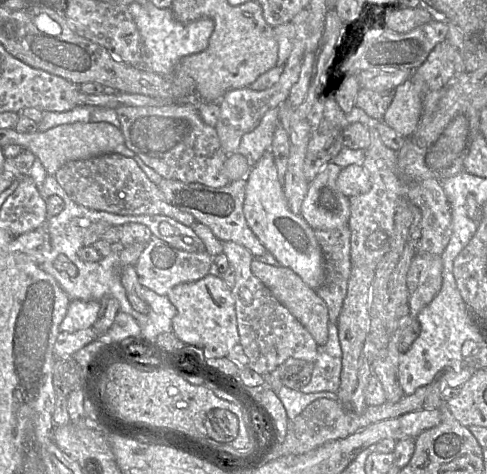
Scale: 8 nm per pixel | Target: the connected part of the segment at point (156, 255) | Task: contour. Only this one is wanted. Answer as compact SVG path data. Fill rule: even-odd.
M152 237L134 266L138 281L143 288L147 288L158 295L167 296L168 292L174 286L198 281L209 275L213 258L207 251L198 253L187 252L174 248L162 240Z

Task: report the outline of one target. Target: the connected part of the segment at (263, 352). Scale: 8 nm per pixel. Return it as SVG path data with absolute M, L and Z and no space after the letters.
M222 243L223 254L235 272L232 296L239 333L239 344L248 357L248 368L260 375L269 374L289 358L314 363L318 345L301 323L272 295L269 289L251 271L253 255L240 244Z

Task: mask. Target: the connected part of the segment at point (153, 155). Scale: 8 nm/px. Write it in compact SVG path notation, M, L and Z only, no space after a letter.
M119 105L115 111L124 137L124 145L164 179L201 183L213 188L227 186L230 181L224 174L224 163L228 155L220 144L215 127L207 125L201 119L196 105Z

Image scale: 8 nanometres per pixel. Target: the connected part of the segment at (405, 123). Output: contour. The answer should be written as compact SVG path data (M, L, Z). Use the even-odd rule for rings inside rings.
M410 79L394 89L394 97L382 121L406 138L416 129L422 114L422 94Z

